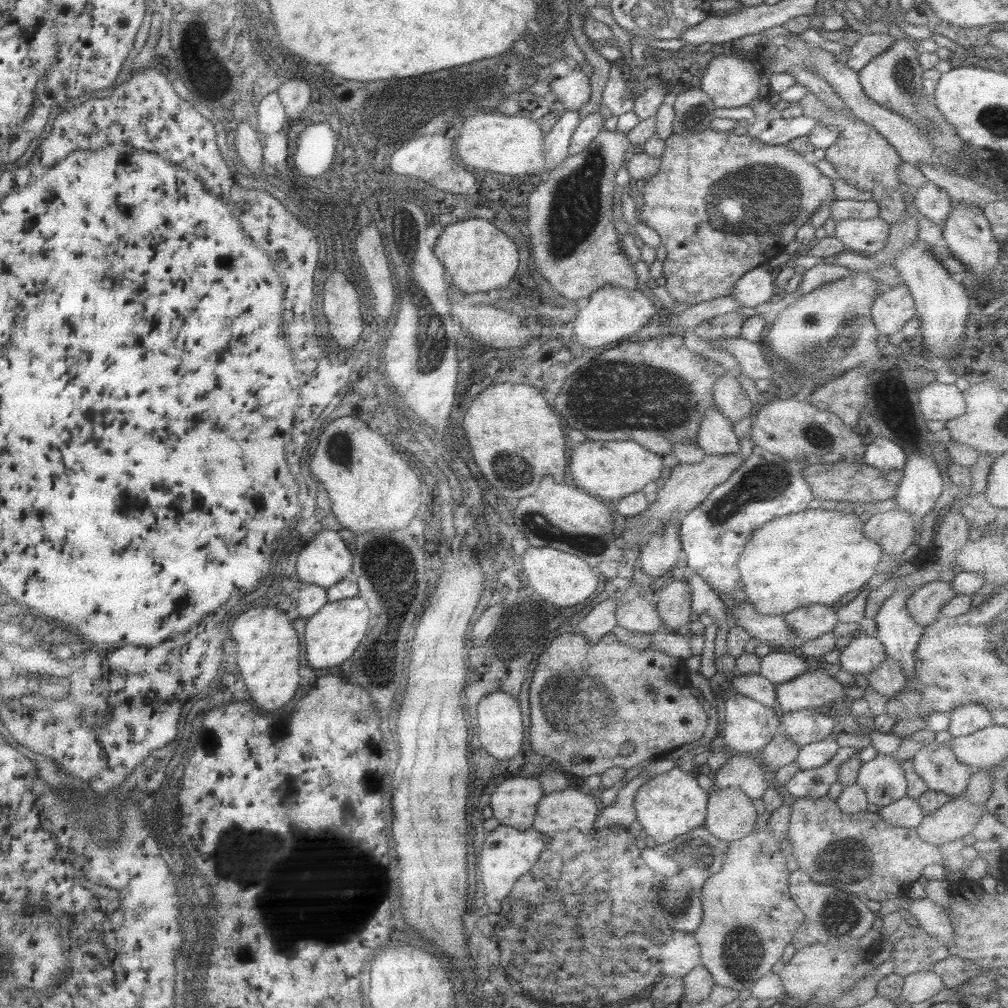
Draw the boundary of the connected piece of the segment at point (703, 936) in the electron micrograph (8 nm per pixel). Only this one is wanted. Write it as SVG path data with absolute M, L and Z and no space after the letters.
M767 829L751 830L747 836L727 844L725 860L719 872L708 876L700 890L702 917L692 932L699 945L699 965L709 972L713 983L735 991L750 990L771 966L780 960L783 948L790 943L797 927L803 923L803 913L791 901L788 891L788 871L782 850L785 844Z

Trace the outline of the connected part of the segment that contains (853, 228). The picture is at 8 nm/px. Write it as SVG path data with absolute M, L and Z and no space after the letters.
M879 217L870 219L837 219L834 237L844 246L845 251L872 256L886 241L888 224Z

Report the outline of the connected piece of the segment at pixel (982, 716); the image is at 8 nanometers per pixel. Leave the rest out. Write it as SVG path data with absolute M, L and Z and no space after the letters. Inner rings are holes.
M962 704L948 713L947 732L952 736L965 736L992 723L990 712L979 704Z

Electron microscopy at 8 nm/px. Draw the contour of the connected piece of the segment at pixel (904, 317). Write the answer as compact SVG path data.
M901 282L897 286L882 288L870 308L870 317L876 332L889 336L914 316L914 306L908 288Z

